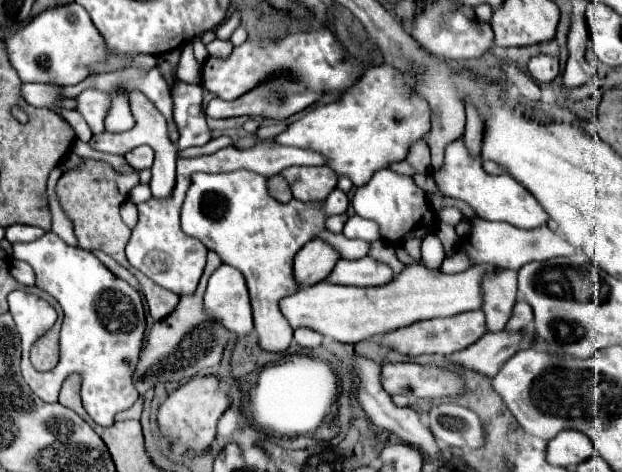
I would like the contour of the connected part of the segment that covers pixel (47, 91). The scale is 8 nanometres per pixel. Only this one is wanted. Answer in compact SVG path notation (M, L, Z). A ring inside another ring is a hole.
M23 83L21 95L29 105L35 107L53 107L61 97L57 95L57 87L43 83Z

